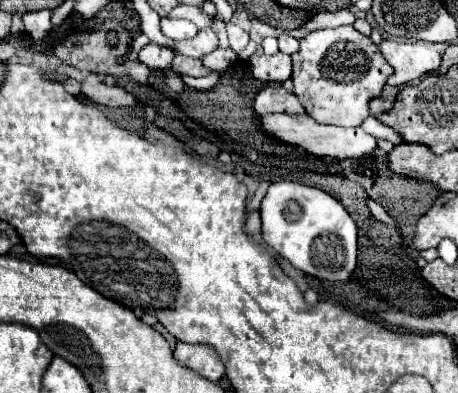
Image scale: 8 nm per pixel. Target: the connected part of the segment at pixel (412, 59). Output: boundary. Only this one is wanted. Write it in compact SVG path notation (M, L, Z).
M392 38L382 40L380 52L394 68L394 74L388 78L390 86L406 86L428 72L436 72L442 60L442 56L428 46L418 42L394 42Z

